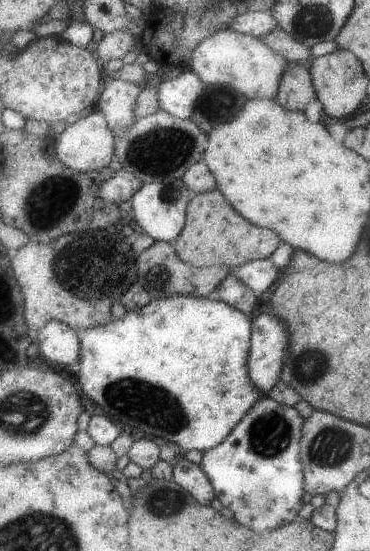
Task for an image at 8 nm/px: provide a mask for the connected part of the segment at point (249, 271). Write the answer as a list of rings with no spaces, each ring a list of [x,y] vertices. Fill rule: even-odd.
[[[262,258],[231,270],[242,283],[246,283],[247,287],[252,287],[252,291],[262,295],[264,299],[270,292],[270,287],[278,279],[278,269],[270,258]]]

